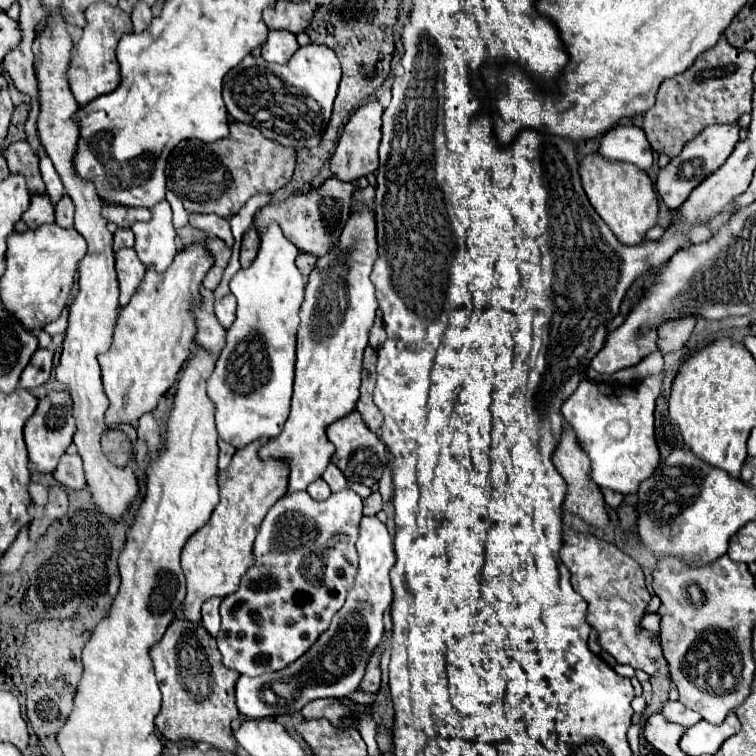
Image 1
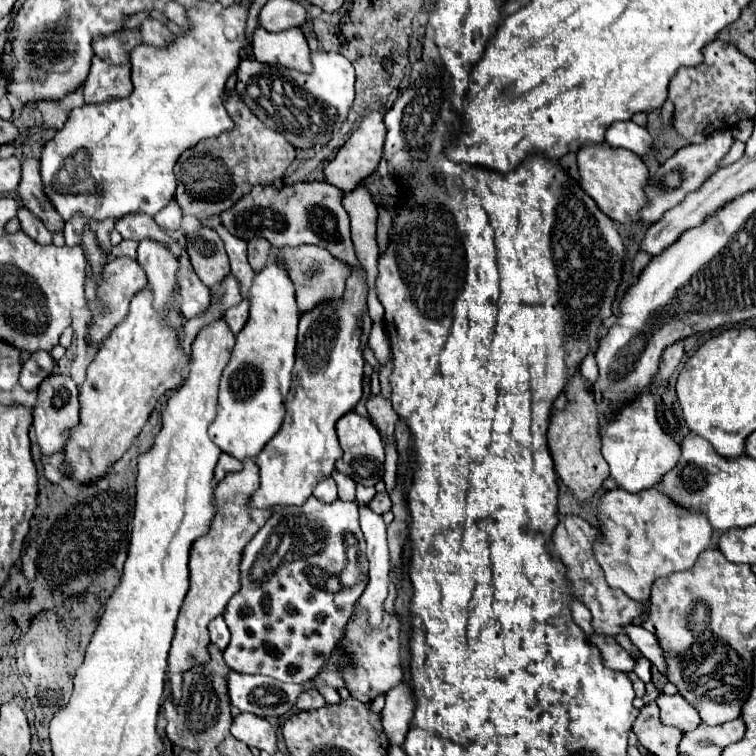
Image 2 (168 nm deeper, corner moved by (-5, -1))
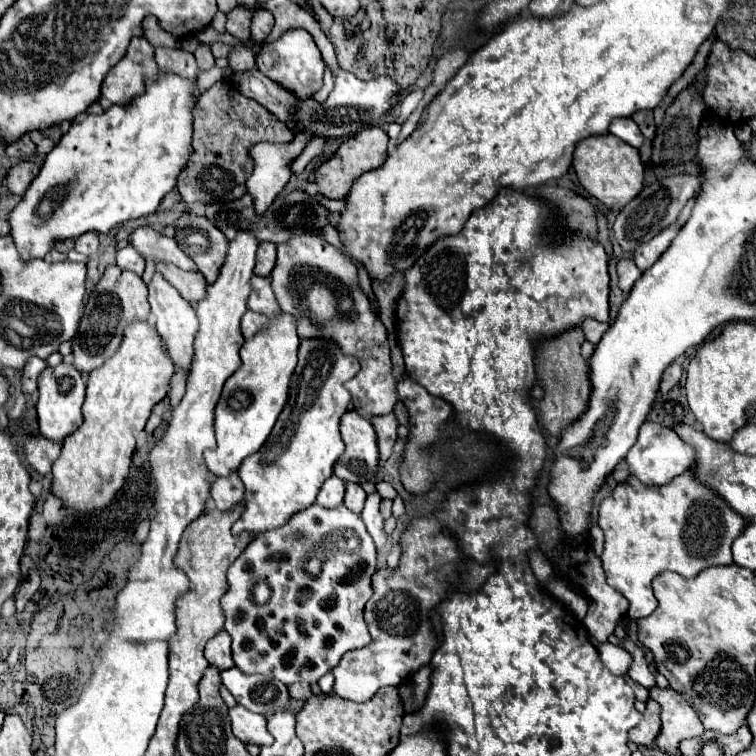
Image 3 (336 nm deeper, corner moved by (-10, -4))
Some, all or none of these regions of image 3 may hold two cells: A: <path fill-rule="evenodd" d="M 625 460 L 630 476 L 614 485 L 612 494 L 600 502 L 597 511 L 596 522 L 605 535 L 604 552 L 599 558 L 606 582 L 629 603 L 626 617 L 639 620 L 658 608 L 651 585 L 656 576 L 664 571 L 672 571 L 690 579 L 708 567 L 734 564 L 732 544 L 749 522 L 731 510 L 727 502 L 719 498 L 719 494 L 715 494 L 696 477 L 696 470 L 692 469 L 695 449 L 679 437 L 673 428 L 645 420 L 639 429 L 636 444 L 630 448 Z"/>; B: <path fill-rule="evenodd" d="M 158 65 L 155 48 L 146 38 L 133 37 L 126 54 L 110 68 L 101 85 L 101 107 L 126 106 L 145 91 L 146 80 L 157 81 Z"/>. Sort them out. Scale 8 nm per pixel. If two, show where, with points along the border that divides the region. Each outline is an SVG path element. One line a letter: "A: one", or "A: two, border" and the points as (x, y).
A: two, border (691, 469), (684, 470), (661, 485), (644, 485), (633, 474), (630, 474)
B: one

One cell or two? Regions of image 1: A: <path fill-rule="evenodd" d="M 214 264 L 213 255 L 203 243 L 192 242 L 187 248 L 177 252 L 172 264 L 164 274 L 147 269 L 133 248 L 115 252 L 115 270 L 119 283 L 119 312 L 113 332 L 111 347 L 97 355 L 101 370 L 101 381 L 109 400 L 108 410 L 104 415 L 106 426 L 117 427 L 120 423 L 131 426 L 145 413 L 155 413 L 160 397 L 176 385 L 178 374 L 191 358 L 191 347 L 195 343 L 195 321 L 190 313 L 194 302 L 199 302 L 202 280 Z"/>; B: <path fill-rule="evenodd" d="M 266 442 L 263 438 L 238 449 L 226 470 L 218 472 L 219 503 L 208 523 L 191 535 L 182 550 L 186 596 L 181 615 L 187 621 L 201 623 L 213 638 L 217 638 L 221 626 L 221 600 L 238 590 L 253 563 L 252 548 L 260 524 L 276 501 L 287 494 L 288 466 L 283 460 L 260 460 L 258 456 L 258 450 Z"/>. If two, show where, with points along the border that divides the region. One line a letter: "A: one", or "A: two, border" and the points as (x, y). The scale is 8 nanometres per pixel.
A: two, border (148, 269), (127, 303), (119, 308)
B: two, border (221, 599), (219, 597), (208, 598), (202, 604), (200, 607), (201, 622)

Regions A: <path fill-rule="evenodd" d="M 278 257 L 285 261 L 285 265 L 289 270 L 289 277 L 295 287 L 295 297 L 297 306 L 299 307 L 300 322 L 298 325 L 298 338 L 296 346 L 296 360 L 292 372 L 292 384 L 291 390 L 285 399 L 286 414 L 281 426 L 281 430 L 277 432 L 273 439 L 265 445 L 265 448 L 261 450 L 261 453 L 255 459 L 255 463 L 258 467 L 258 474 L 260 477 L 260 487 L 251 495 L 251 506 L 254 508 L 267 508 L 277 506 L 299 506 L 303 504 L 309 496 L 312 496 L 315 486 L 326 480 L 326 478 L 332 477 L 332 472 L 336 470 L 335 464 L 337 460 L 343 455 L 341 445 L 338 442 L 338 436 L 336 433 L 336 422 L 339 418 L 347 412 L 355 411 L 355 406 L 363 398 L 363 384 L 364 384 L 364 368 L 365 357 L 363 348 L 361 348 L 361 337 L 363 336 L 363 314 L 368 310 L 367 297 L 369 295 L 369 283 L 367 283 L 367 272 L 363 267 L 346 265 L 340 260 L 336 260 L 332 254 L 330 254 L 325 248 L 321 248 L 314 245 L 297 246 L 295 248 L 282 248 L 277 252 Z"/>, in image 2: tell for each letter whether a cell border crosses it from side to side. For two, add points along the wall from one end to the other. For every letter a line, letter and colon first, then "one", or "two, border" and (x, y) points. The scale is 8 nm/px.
A: two, border (348, 265), (349, 273), (341, 295), (316, 303), (300, 313)

